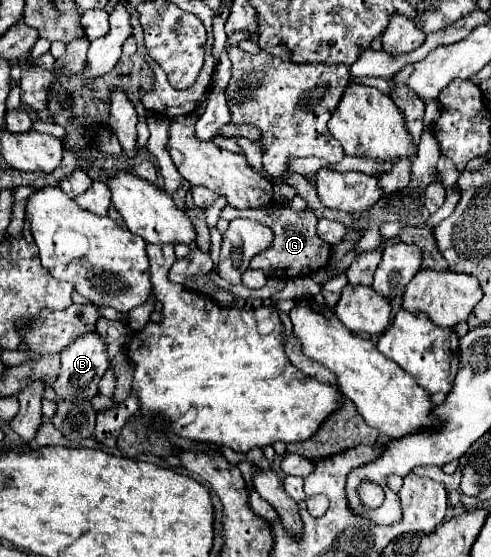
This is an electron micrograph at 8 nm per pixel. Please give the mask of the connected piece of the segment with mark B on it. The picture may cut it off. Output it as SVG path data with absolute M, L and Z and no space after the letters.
M98 332L82 334L82 338L76 338L74 342L70 342L70 346L66 346L66 350L62 350L60 356L62 356L62 368L54 384L54 390L60 396L60 402L58 402L58 412L52 418L52 424L72 444L76 444L80 440L92 438L92 432L94 432L96 412L90 408L88 400L98 394L98 382L108 368L108 346Z

